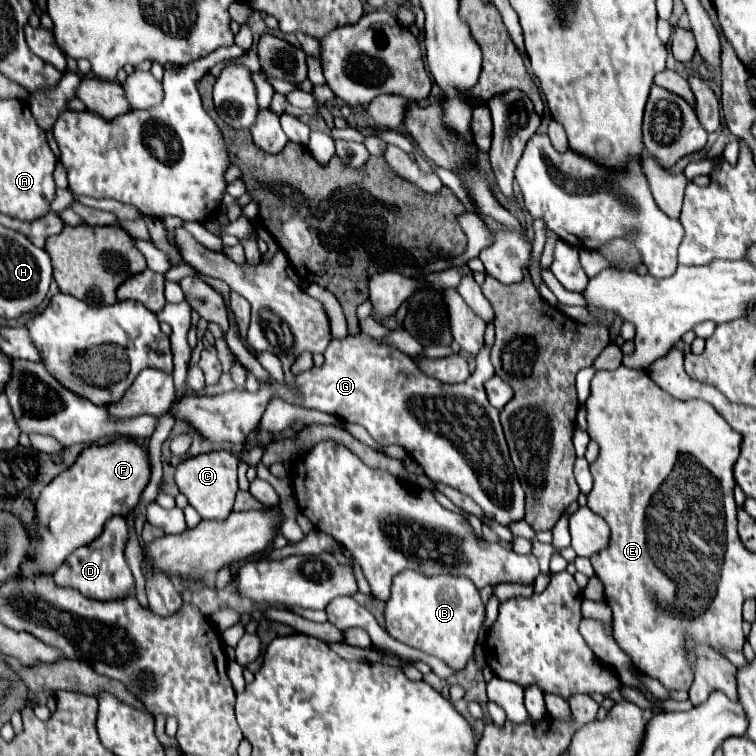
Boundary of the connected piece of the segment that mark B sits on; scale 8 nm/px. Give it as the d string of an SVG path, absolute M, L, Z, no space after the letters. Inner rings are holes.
M402 571L394 577L392 595L384 605L386 631L392 639L436 655L452 669L460 671L474 655L480 627L486 619L486 607L478 589L466 577L434 575L426 577L416 571Z

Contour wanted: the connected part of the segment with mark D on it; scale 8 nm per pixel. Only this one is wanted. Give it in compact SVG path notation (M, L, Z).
M112 517L104 525L104 531L100 537L96 537L92 543L78 547L56 571L54 579L58 579L58 585L66 585L72 589L78 589L82 595L90 599L100 601L112 601L122 599L132 593L134 579L128 569L128 563L124 559L124 547L128 543L128 519L126 517Z

